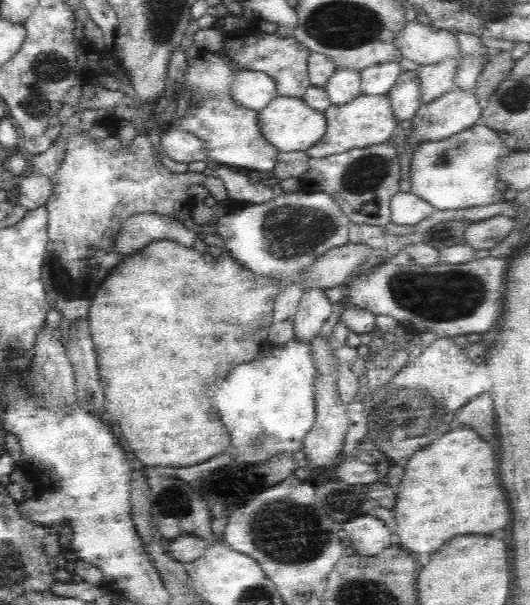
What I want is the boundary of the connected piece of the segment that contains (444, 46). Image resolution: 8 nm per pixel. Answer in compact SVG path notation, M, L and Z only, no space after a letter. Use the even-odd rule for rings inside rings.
M421 16L406 23L398 33L396 47L402 58L422 66L435 65L446 59L458 60L462 51L455 34L432 27Z

